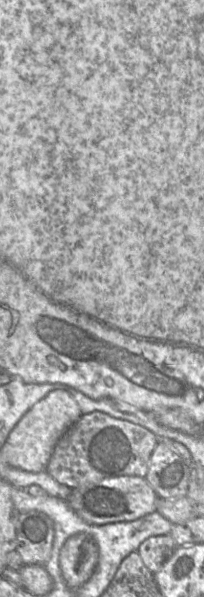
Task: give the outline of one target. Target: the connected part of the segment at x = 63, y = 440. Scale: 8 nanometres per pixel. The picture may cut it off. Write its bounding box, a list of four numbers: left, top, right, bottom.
[46,410,159,489]

